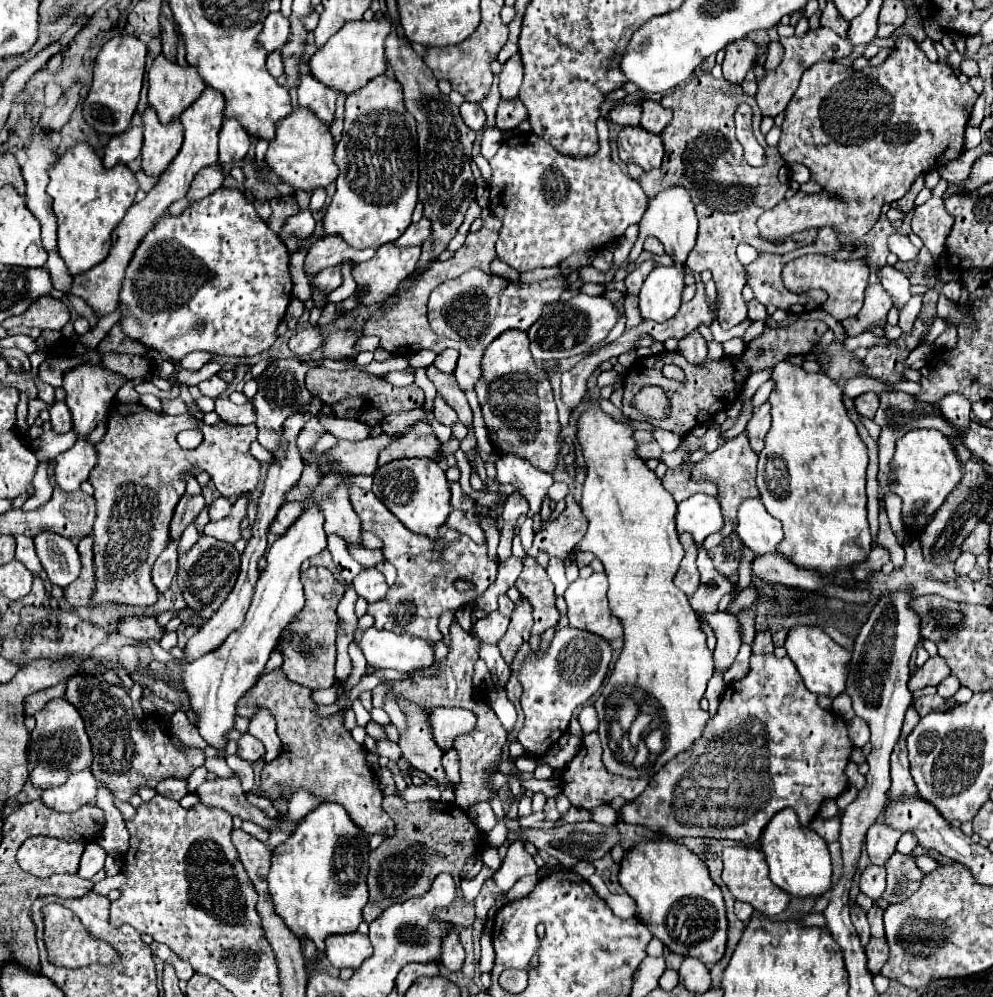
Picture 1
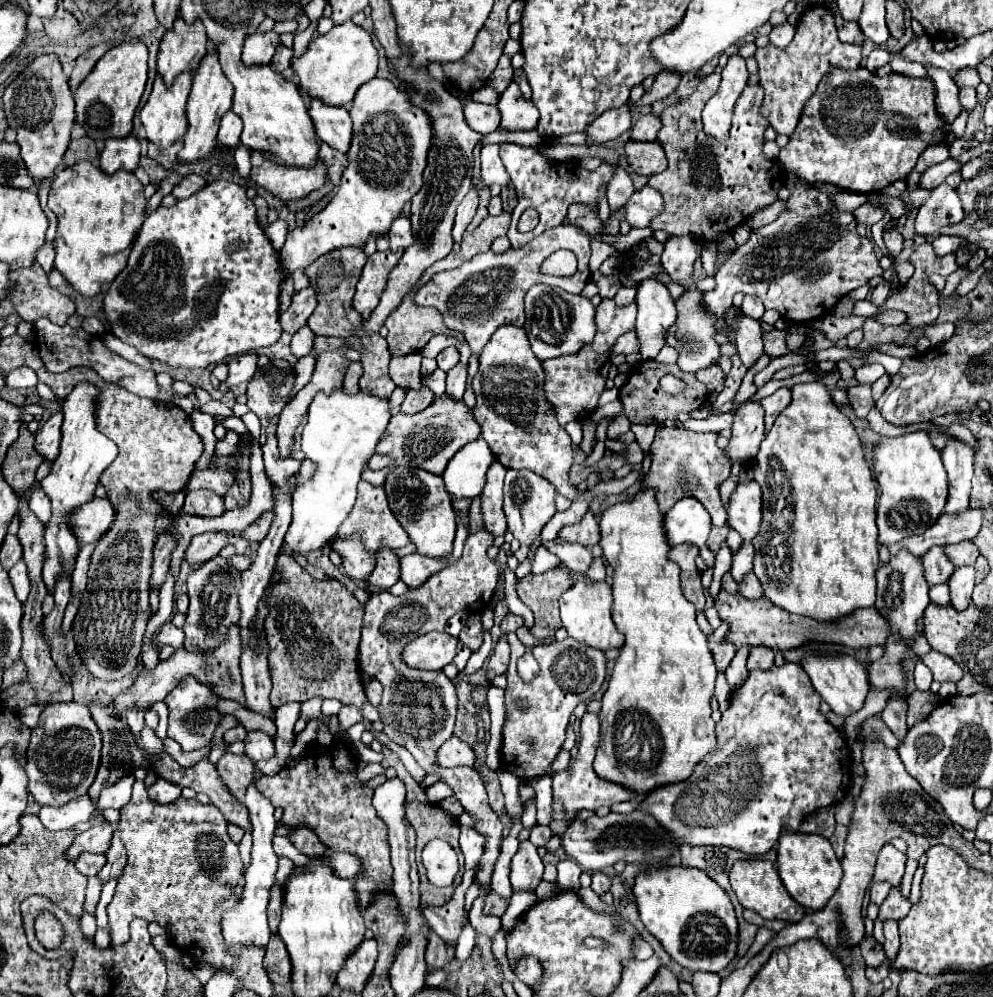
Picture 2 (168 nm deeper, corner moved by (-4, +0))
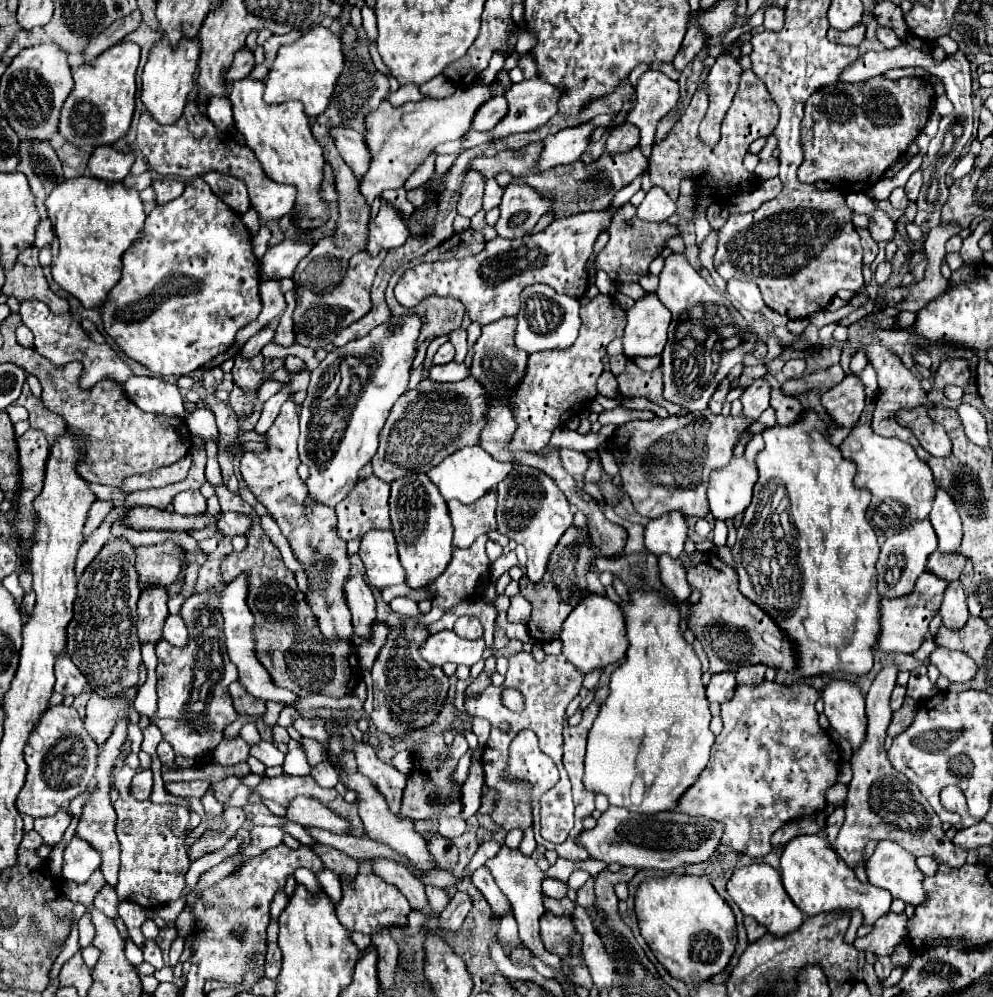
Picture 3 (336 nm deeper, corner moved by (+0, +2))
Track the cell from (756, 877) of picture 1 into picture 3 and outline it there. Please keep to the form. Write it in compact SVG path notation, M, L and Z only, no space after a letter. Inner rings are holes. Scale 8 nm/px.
M757 862L757 864L743 866L743 868L735 870L727 882L727 892L745 916L753 916L759 924L767 926L767 930L775 936L783 936L783 934L793 932L795 928L799 928L799 924L805 918L805 914L793 904L793 900L785 892L785 888L781 884L779 870L771 868L765 862Z

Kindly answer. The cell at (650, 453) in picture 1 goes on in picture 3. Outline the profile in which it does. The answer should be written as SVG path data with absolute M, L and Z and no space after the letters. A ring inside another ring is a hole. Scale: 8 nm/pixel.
M561 448L561 460L571 476L583 476L590 462L585 453L567 448Z

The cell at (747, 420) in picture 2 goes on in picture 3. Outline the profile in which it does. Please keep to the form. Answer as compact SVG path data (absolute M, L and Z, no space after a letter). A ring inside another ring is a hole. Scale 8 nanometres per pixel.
M755 380L749 388L745 388L743 396L741 396L741 404L743 404L743 416L747 416L751 422L757 422L761 412L765 408L769 408L769 384L765 380Z

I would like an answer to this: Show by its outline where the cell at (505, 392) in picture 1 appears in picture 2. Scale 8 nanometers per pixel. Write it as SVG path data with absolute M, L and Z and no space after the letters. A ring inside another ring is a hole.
M499 326L479 356L481 364L473 378L477 404L475 420L481 426L481 436L505 468L527 468L547 478L561 496L577 500L583 492L569 484L569 468L573 464L571 438L557 424L555 412L543 400L543 368L535 358L527 334L519 326Z

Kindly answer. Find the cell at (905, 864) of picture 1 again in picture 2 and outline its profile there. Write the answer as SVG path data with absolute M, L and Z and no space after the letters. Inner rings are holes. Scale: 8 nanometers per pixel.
M891 890L887 900L883 902L883 906L879 908L879 920L885 922L885 920L901 920L909 914L911 910L911 904L907 898L901 896L901 890Z

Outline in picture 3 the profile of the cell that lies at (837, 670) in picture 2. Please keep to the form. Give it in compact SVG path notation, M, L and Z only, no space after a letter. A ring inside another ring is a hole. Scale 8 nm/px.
M831 680L823 690L823 702L831 728L835 728L853 744L853 750L857 750L867 728L865 696L861 688L849 680Z

